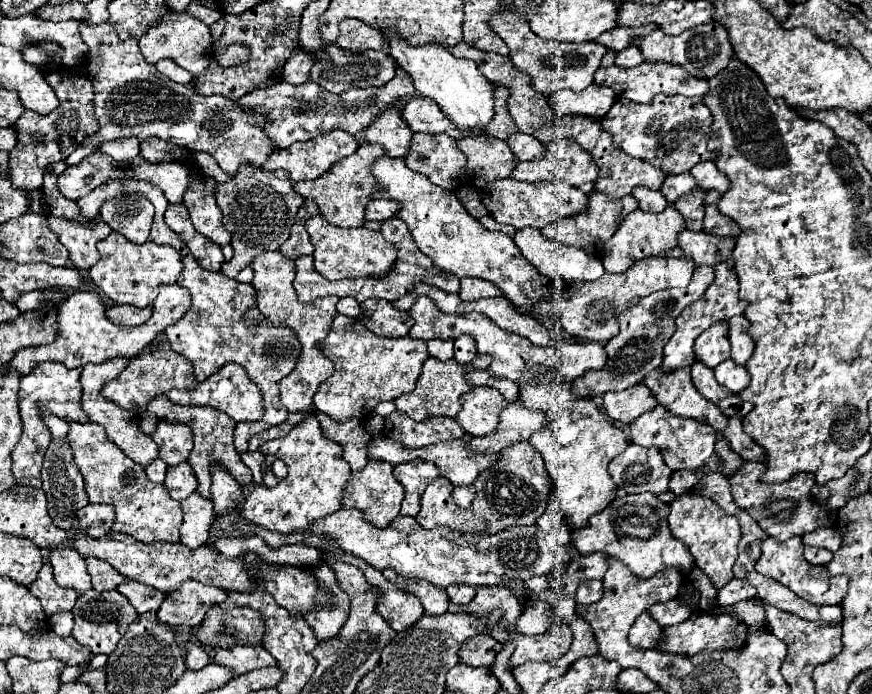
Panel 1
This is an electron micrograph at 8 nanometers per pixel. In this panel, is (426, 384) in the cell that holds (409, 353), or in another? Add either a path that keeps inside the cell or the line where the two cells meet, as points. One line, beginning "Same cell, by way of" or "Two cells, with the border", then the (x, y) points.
Two cells, with the border (394, 402), (401, 395), (415, 390), (423, 363), (430, 356)

